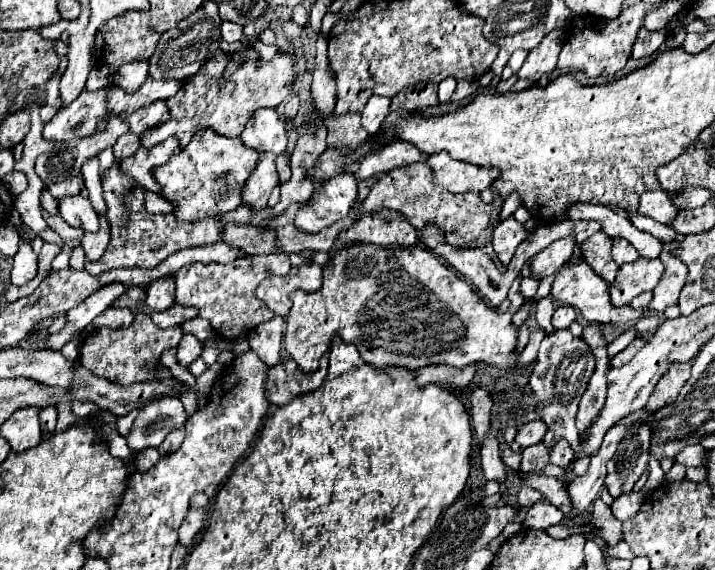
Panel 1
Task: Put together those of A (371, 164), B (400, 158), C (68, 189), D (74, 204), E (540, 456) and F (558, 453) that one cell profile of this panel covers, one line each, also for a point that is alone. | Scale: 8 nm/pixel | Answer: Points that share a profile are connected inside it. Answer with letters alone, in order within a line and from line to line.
A B
C
D
E
F

